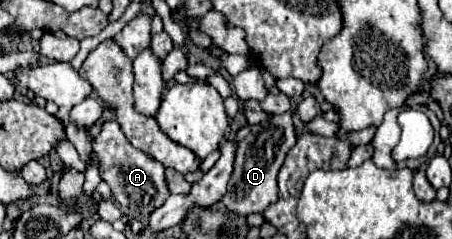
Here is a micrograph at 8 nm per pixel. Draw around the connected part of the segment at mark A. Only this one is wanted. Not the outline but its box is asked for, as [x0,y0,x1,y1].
[93,120,171,220]

